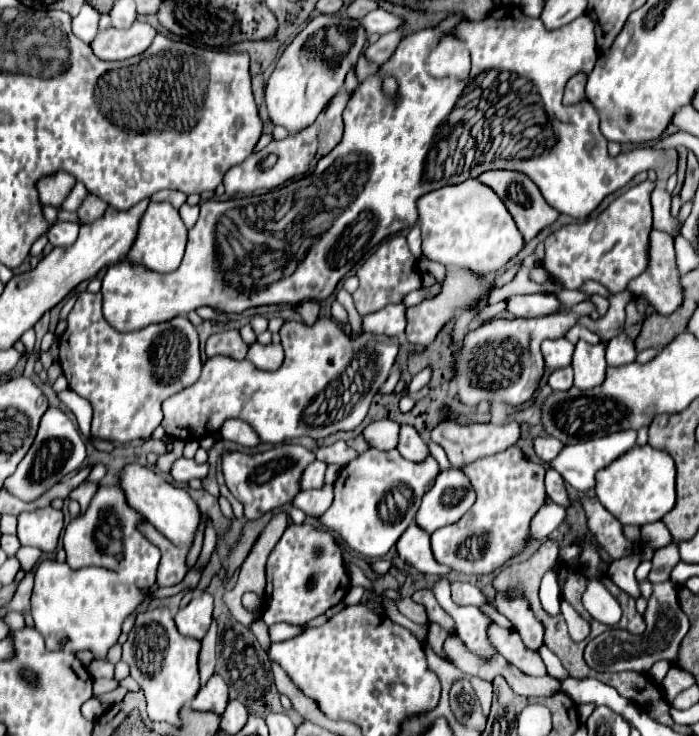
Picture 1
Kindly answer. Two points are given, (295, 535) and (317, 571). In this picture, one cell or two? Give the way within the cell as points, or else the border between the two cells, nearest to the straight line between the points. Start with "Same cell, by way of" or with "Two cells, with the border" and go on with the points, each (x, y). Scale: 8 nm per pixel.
Same cell, by way of (306, 551)

